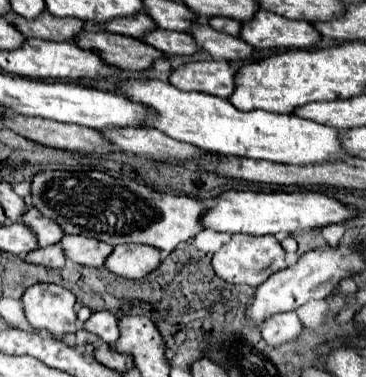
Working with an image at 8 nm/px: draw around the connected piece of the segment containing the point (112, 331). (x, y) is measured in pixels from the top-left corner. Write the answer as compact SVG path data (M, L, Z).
M109 310L93 312L93 316L85 322L85 328L91 330L93 334L97 334L107 344L115 344L119 338L119 320Z

